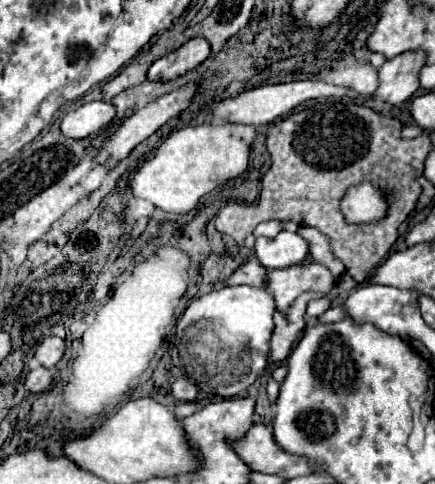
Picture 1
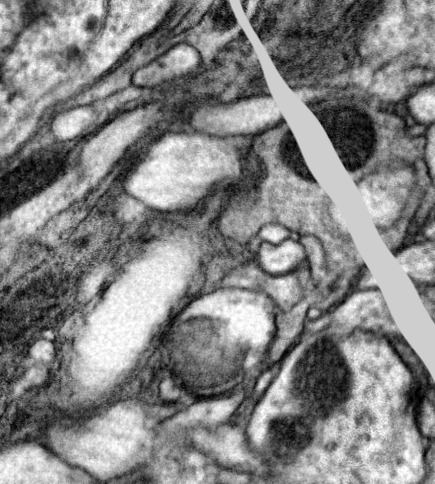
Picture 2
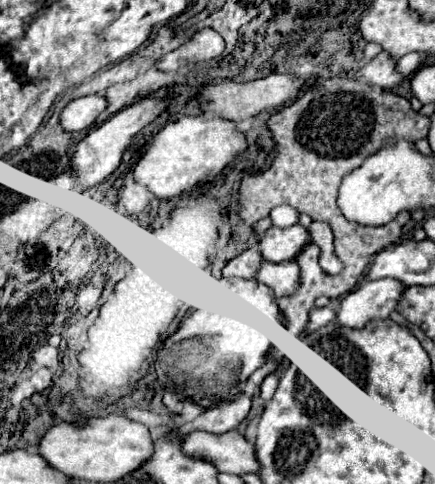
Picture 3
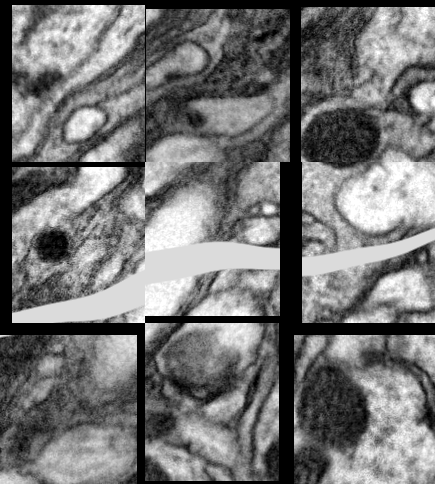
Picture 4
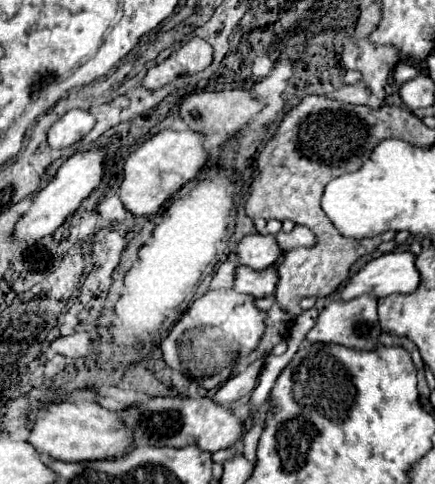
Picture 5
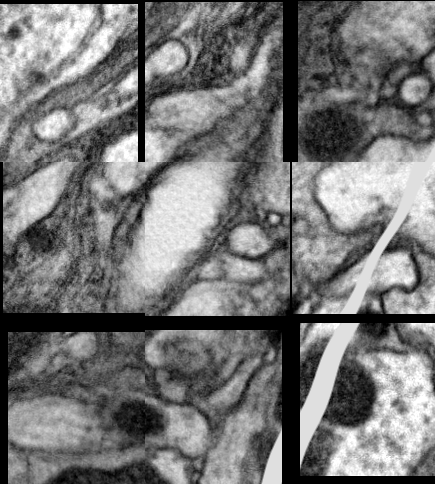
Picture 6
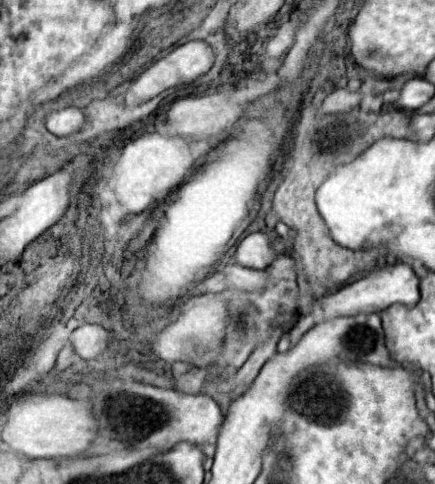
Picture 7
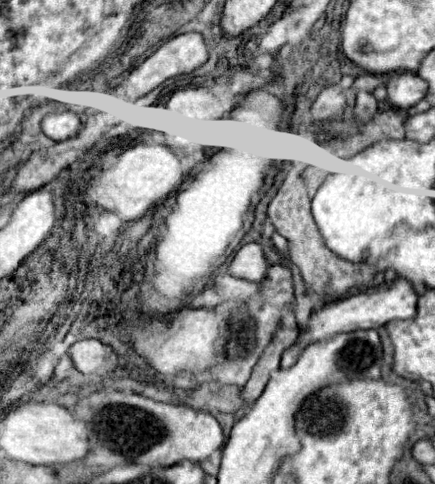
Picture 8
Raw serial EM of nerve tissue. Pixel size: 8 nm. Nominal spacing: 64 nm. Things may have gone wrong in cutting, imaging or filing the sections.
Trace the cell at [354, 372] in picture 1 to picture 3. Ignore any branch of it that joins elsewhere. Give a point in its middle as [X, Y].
[343, 431]

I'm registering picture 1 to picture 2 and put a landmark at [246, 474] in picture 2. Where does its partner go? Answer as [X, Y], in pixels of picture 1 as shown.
[271, 475]

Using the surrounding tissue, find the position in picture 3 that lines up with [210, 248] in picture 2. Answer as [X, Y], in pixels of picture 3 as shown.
[216, 236]

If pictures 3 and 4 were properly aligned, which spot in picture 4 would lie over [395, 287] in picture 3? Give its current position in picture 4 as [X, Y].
[396, 311]

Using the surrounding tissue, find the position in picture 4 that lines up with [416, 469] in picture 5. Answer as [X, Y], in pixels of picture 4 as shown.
[424, 483]

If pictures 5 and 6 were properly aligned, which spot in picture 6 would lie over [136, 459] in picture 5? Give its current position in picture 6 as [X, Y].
[131, 455]

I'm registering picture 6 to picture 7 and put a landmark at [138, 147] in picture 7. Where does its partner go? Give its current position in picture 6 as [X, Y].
[116, 145]

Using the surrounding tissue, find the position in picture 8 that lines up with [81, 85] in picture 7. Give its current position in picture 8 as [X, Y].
[81, 78]

